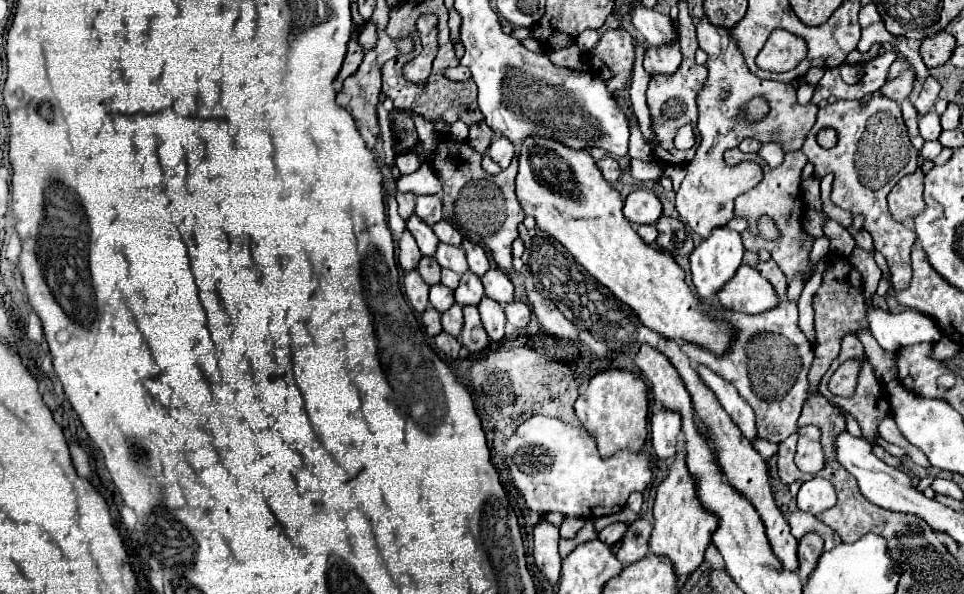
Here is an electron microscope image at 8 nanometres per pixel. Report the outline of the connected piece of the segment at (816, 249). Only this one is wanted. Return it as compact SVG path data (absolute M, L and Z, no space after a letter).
M827 236L817 238L817 240L813 242L811 256L809 256L809 262L813 262L813 266L809 268L809 276L813 276L813 274L817 272L817 264L819 264L819 260L827 254L827 250L829 250L829 238L827 238Z

